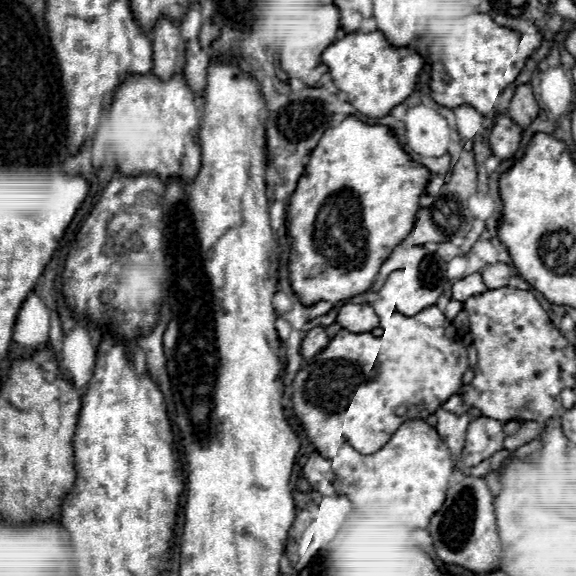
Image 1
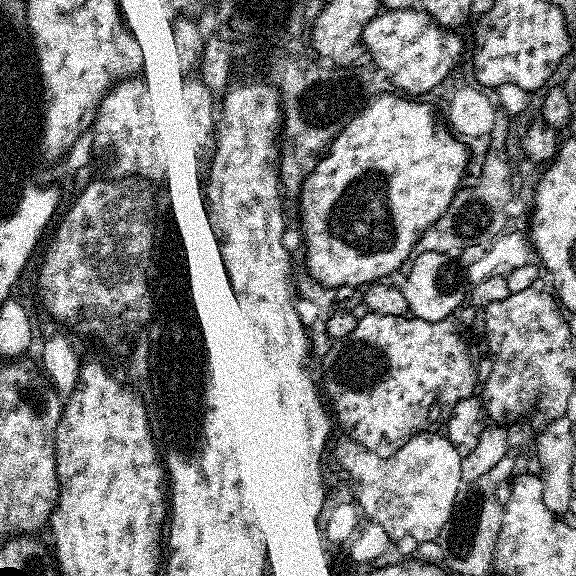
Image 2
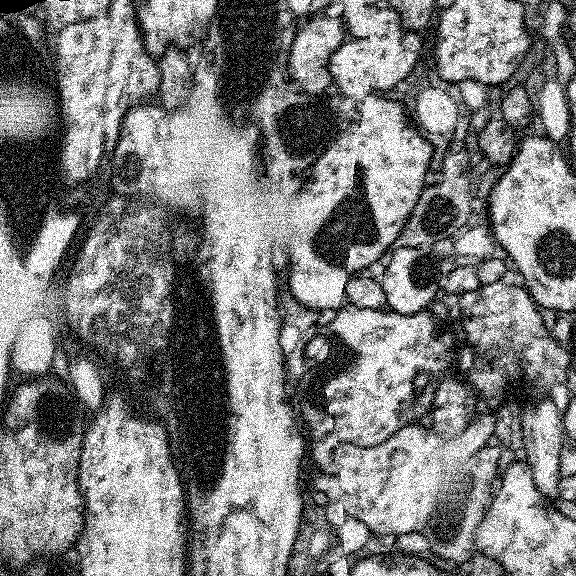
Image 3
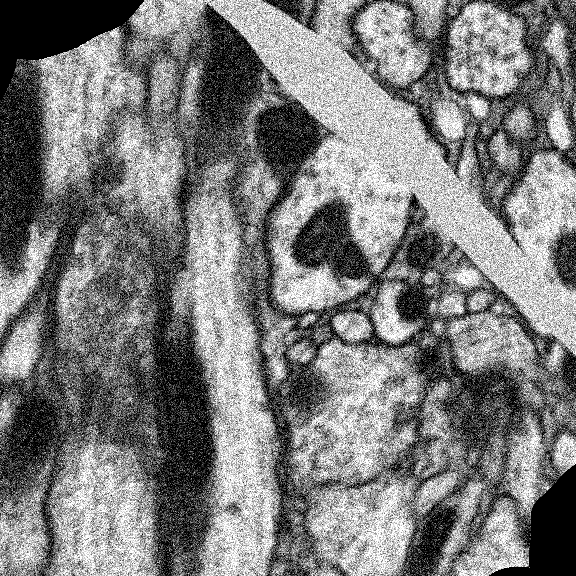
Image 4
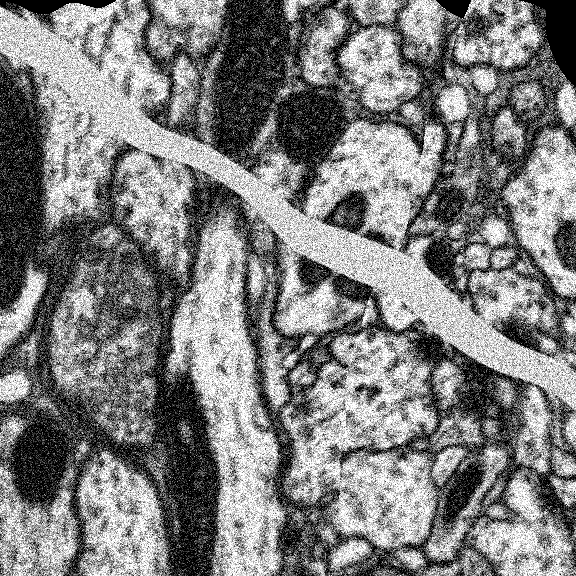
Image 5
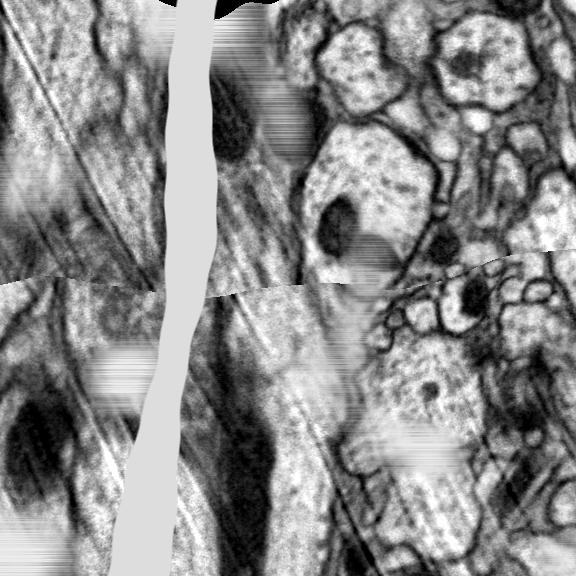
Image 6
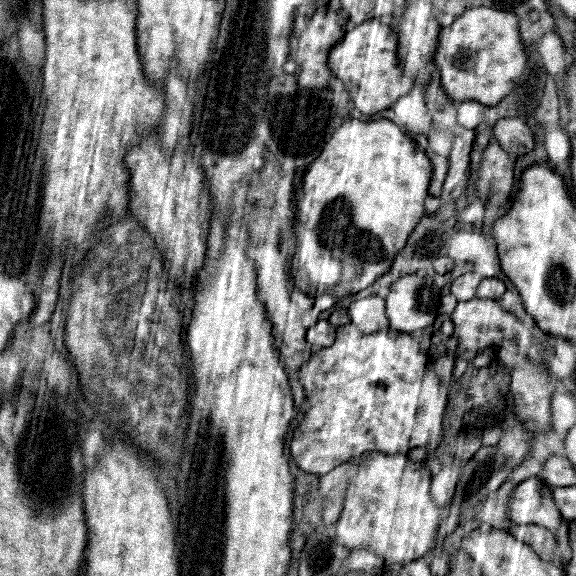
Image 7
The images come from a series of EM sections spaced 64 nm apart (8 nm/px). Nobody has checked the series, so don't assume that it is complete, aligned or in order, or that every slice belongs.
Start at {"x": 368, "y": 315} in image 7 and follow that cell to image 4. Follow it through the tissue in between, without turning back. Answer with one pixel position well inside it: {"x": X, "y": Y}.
{"x": 356, "y": 327}

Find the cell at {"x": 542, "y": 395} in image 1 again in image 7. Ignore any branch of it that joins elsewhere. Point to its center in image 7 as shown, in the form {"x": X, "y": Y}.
{"x": 480, "y": 323}

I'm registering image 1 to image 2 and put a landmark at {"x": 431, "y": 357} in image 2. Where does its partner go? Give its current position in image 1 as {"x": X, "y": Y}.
{"x": 415, "y": 352}

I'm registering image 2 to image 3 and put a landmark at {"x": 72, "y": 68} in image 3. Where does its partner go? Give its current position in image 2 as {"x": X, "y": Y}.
{"x": 51, "y": 59}

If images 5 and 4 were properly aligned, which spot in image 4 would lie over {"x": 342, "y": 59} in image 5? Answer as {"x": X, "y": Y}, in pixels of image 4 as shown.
{"x": 359, "y": 29}

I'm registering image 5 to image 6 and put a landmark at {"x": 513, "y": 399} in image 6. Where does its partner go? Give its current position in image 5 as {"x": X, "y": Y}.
{"x": 468, "y": 392}

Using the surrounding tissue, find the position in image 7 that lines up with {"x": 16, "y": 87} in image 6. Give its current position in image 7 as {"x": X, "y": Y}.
{"x": 58, "y": 88}

